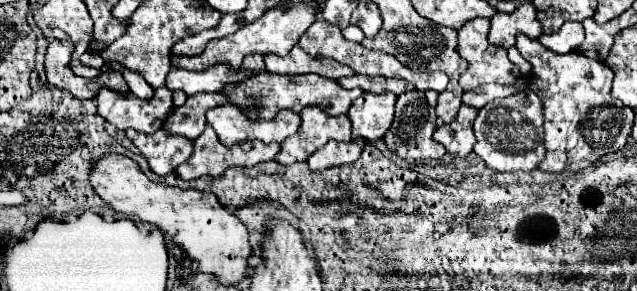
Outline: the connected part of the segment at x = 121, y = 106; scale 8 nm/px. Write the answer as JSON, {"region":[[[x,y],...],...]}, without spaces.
{"region":[[[102,87],[96,95],[96,105],[98,113],[118,129],[132,127],[140,133],[154,133],[172,111],[172,91],[168,87],[158,87],[152,99],[138,99],[134,93],[122,95]]]}

